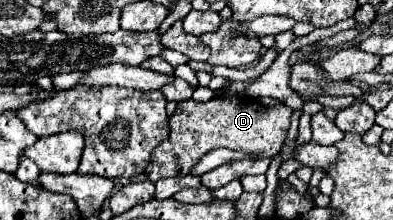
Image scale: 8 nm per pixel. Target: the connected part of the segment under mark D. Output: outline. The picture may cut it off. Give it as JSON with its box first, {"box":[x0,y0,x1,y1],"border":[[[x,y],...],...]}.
{"box":[145,94,293,182],"border":[[[217,94],[209,102],[179,102],[175,114],[169,116],[169,138],[151,154],[151,164],[147,164],[145,176],[151,182],[171,176],[187,176],[191,168],[205,156],[205,152],[211,152],[215,148],[245,150],[273,158],[287,138],[291,114],[293,110],[285,104],[267,108],[247,94]]]}

